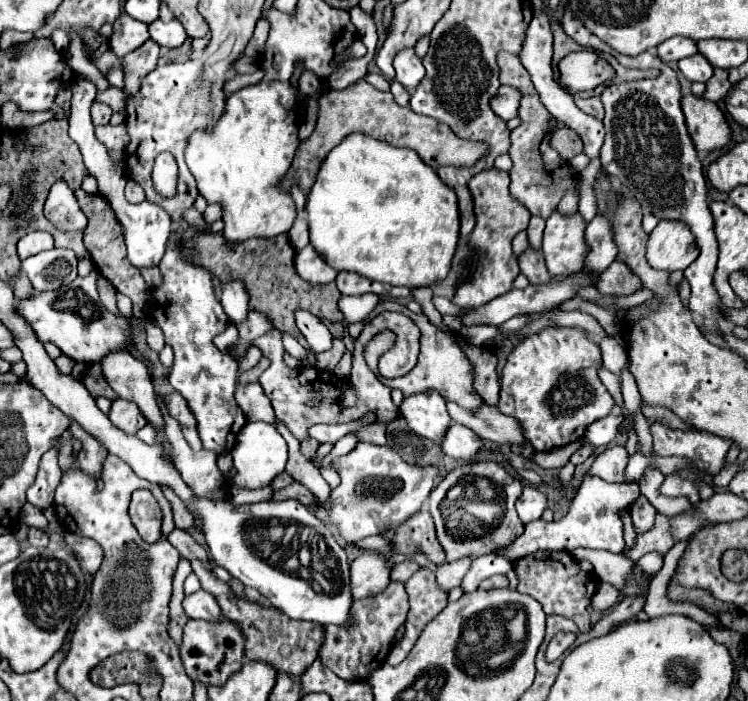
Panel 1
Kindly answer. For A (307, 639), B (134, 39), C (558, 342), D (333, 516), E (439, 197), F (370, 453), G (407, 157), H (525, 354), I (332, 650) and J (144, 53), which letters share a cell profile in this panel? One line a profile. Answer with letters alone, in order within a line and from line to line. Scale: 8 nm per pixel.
A
B
C H
D F
E G
I
J

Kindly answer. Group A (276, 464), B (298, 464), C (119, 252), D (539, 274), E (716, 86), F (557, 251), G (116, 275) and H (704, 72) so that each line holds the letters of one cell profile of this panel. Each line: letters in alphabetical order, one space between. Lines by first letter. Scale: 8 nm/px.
A
B
C G
D
E
F
H

